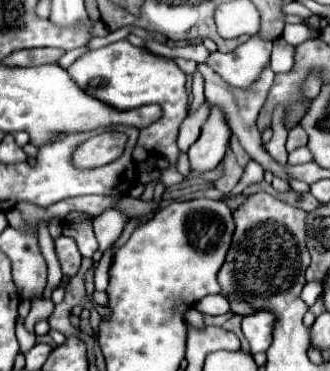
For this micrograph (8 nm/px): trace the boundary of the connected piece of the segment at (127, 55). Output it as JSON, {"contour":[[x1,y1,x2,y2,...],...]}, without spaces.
{"contour":[[118,40,100,50,90,50,82,54,68,68,68,74,86,94,112,108,132,110,138,106,130,104,142,104,142,106,158,104,162,108,162,118,140,130,138,146,148,150,150,156,164,156,170,162,170,166,176,164,178,158,176,136,178,126,188,112,186,108,188,100,186,100,186,74,176,66,174,60,150,54,144,48,132,46,128,40]]}

